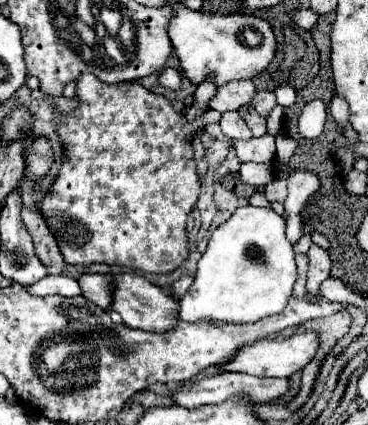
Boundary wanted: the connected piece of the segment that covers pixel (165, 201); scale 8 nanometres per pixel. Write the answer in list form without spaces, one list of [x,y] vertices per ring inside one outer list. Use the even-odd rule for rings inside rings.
[[[82,75],[76,83],[78,87],[78,99],[80,105],[78,109],[68,115],[60,125],[58,125],[58,133],[60,133],[60,141],[64,143],[64,163],[58,171],[58,177],[52,185],[52,189],[40,199],[38,207],[42,209],[52,233],[58,239],[60,251],[64,255],[64,259],[68,263],[78,263],[78,265],[90,265],[90,263],[108,263],[108,265],[124,265],[124,267],[132,267],[144,273],[170,273],[174,271],[186,257],[188,257],[188,237],[186,237],[186,221],[188,221],[188,213],[192,211],[192,207],[196,205],[198,193],[200,193],[200,181],[196,175],[196,163],[192,159],[192,145],[190,145],[190,137],[192,137],[196,129],[211,124],[212,121],[220,119],[218,111],[210,109],[200,119],[196,119],[192,123],[186,123],[186,119],[176,113],[170,105],[170,101],[162,95],[156,95],[148,89],[144,89],[140,83],[118,83],[118,85],[106,85],[102,81],[98,81],[94,75]]]

